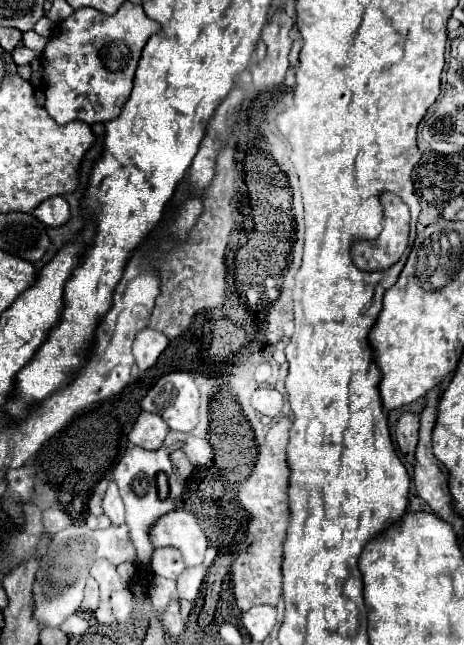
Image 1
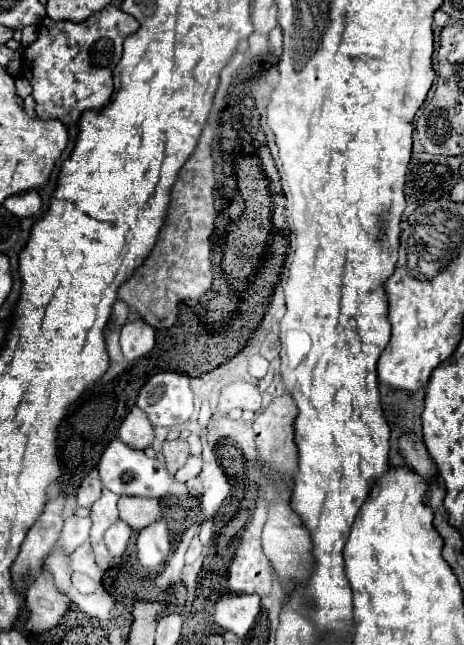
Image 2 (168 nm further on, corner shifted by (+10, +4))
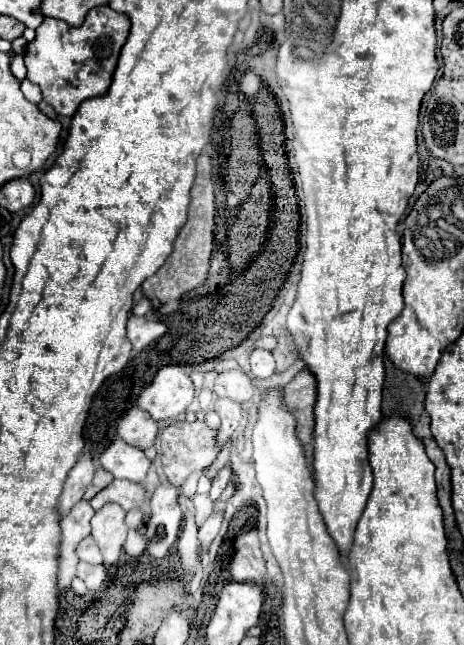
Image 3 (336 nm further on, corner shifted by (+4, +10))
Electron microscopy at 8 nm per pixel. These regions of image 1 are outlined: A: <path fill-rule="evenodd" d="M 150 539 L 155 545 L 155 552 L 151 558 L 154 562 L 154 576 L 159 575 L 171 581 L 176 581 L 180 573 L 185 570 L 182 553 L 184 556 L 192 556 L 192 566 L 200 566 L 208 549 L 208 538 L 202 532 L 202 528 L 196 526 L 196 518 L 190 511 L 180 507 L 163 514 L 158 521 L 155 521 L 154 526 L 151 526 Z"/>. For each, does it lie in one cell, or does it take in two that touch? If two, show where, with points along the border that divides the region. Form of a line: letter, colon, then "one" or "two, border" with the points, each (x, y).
A: two, border (155, 547), (171, 546), (181, 553)

